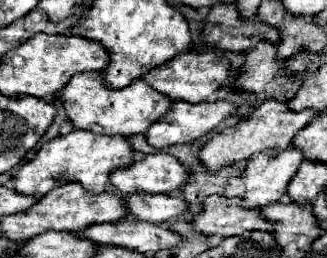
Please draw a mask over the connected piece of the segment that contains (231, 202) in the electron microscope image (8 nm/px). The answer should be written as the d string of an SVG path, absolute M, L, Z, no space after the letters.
M208 196L202 202L202 212L192 218L196 234L204 236L240 236L246 230L272 230L272 224L264 222L260 210L240 208L240 198Z

